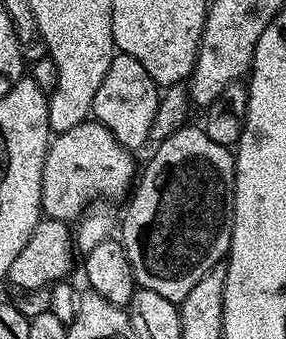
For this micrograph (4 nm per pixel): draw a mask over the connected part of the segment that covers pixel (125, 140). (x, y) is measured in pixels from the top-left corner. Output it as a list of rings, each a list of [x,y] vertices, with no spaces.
[[[117,53],[111,59],[111,67],[107,67],[107,75],[103,75],[99,91],[95,91],[92,116],[107,131],[111,131],[124,149],[138,151],[150,144],[151,122],[155,120],[160,98],[159,87],[151,75],[147,75],[143,63],[139,63],[139,59],[131,59],[131,55],[126,53]]]

